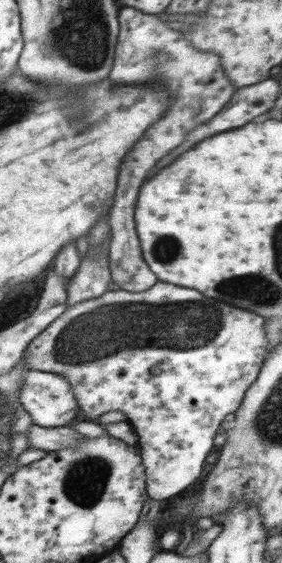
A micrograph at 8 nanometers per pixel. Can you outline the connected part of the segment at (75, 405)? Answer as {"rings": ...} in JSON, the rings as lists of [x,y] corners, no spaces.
{"rings":[[[30,370],[22,389],[21,403],[40,427],[71,427],[84,417],[80,398],[73,392],[73,385],[65,374]]]}

